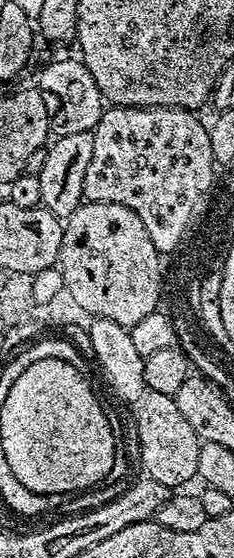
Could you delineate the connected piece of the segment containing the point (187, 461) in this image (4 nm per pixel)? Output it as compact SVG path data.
M148 391L140 402L142 413L137 416L139 430L138 449L142 453L142 465L146 468L145 476L167 489L180 487L192 479L195 480L199 467L199 447L201 441L188 424L188 419L181 415L174 397Z

